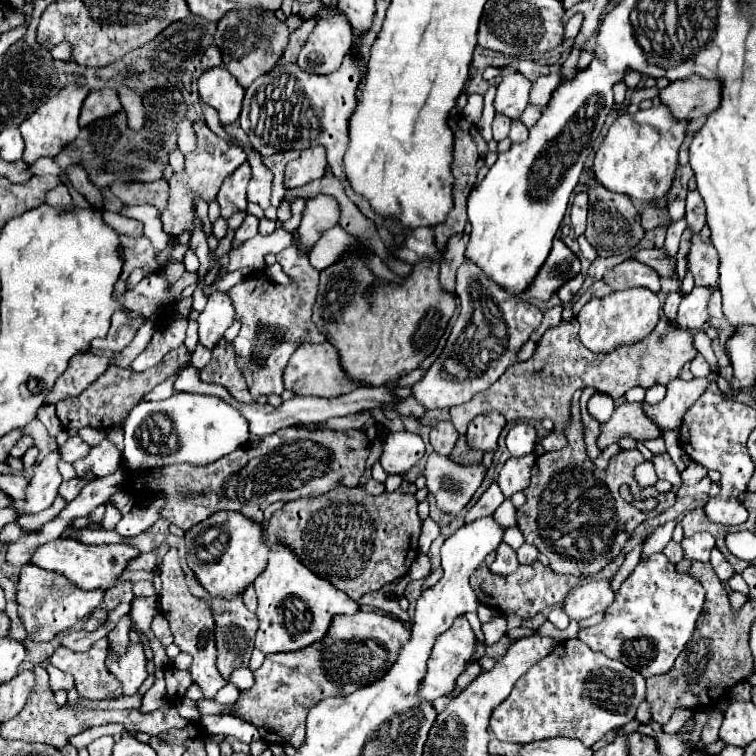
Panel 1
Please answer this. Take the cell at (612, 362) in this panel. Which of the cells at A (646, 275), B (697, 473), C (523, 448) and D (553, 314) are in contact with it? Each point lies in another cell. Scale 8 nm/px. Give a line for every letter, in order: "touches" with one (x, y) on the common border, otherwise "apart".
A: apart
B: apart
C: touches (523, 420)
D: touches (548, 329)

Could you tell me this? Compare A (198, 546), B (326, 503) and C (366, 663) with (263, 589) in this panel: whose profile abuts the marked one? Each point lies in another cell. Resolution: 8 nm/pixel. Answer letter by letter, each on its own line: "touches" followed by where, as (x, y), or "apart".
A: touches (266, 564)
B: touches (321, 576)
C: touches (317, 640)

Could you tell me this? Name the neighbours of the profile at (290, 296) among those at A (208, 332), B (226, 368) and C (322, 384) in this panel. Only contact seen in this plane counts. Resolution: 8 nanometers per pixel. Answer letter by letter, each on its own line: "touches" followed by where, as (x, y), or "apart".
A: touches (233, 303)
B: touches (241, 371)
C: touches (291, 356)

